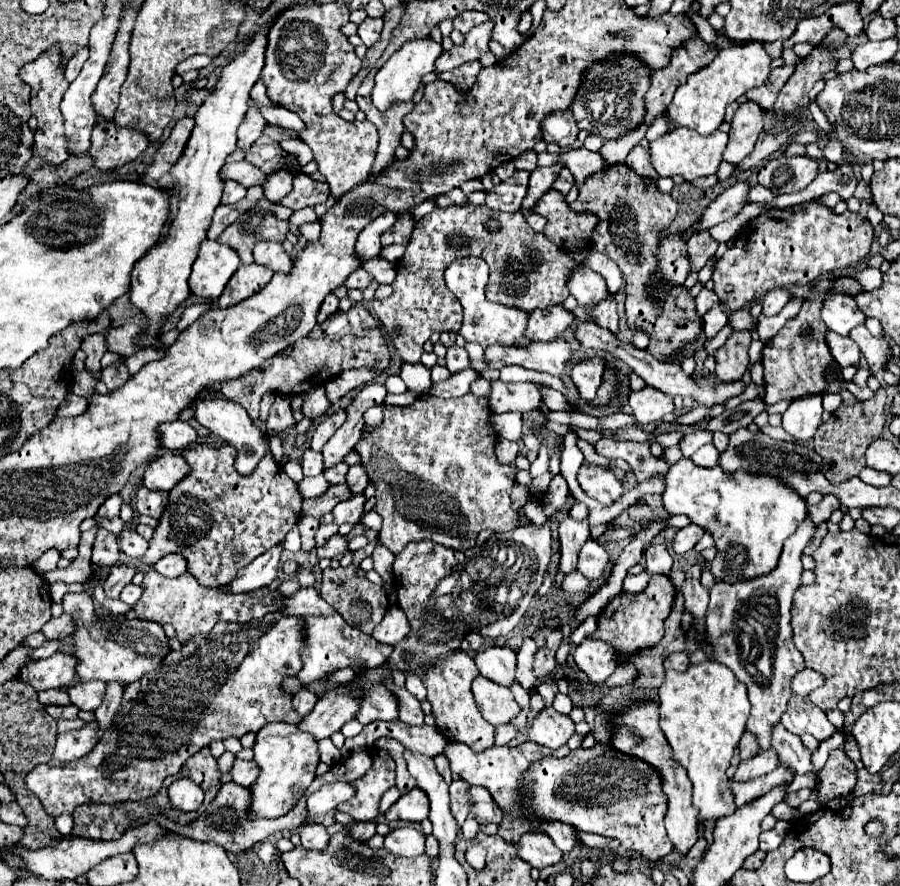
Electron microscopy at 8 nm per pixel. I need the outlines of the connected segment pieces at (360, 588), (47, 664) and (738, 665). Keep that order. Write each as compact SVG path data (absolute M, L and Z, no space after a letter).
M378 540L368 543L364 549L358 549L354 551L354 565L352 567L338 567L338 569L332 569L328 567L326 571L322 571L322 587L320 587L320 597L324 601L328 601L332 607L338 609L338 613L352 625L352 627L358 627L360 631L366 631L366 633L372 633L372 629L382 621L384 613L388 611L388 595L386 591L380 587L380 585L374 585L370 583L368 579L360 579L356 577L354 569L358 567L358 563L372 555L374 546L378 543Z
M54 653L48 659L38 659L20 669L18 679L32 685L36 691L42 689L66 689L76 679L78 659L70 653Z
M806 517L798 531L784 543L778 567L764 577L750 583L714 583L710 589L710 605L706 611L706 641L712 647L712 659L730 667L734 675L748 687L748 699L752 705L746 729L756 737L760 749L772 747L774 725L780 723L780 715L786 711L786 703L792 695L790 681L798 671L806 667L802 653L794 645L792 631L792 597L802 585L802 551L812 541L816 523Z

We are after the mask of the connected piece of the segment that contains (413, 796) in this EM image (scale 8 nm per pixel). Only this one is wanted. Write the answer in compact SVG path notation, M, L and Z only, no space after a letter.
M414 787L410 793L402 795L386 813L384 817L388 821L410 821L410 823L422 823L428 817L430 803L422 789Z

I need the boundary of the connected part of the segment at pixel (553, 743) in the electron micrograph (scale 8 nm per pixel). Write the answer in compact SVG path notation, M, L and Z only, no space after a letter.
M542 709L528 731L530 741L536 741L538 745L544 745L548 749L558 749L566 745L566 741L574 735L574 721L568 715L562 715L558 711Z

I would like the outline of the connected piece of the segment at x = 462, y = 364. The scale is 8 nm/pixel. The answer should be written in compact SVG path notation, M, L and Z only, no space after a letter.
M452 345L448 347L448 353L446 353L446 367L452 371L452 373L458 373L462 369L466 369L470 363L468 359L468 353L464 347L458 347L458 345Z

